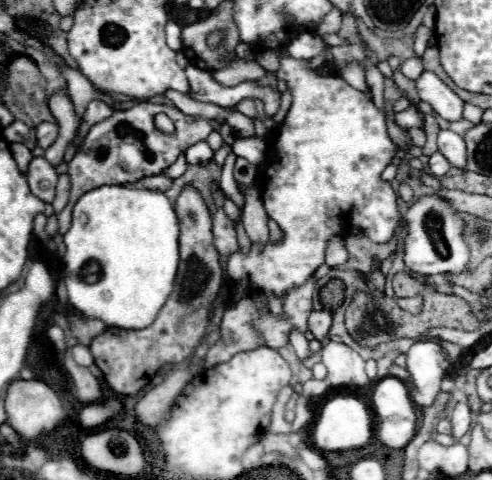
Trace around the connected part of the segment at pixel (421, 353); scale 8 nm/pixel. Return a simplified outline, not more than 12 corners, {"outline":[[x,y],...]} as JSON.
{"outline":[[422,339],[406,353],[410,399],[434,405],[450,363],[440,343]]}

